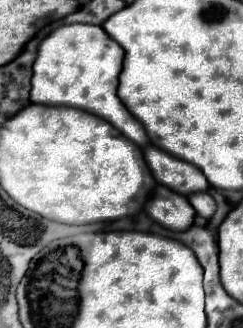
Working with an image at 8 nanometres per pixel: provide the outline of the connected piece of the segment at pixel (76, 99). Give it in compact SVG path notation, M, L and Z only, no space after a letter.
M63 25L47 35L39 45L39 55L31 77L31 103L75 107L109 121L139 147L149 145L143 125L125 109L117 97L123 49L99 25Z

